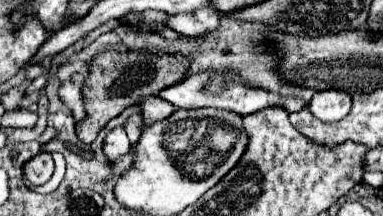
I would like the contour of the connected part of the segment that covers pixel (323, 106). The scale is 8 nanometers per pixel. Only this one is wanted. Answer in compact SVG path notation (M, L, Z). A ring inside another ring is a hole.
M324 90L322 94L314 94L308 108L318 120L332 124L350 112L352 102L350 102L350 96L346 92Z

